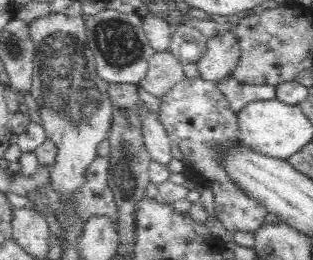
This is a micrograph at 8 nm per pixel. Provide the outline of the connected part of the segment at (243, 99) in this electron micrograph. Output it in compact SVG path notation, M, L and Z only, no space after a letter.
M232 73L216 82L219 89L226 95L231 109L238 113L249 103L259 100L273 100L277 97L275 85L247 84L238 80Z

